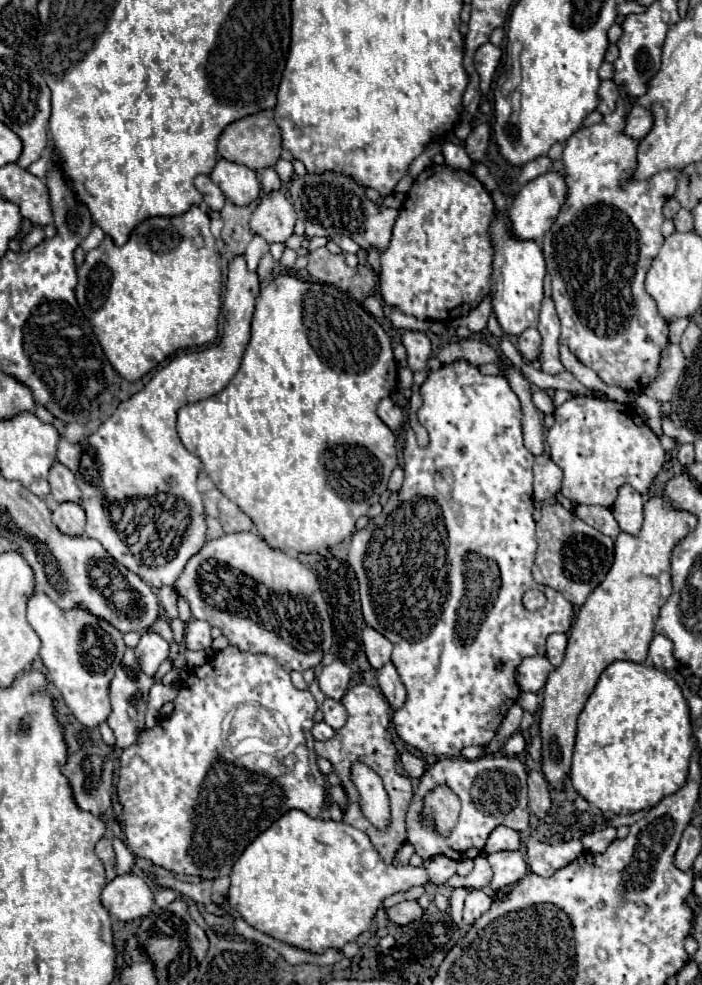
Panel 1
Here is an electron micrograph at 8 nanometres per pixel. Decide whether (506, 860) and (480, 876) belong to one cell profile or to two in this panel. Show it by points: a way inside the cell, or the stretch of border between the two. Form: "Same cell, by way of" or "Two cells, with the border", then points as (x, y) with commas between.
Two cells, with the border (487, 856), (487, 859), (489, 860), (489, 863), (491, 864), (493, 870), (493, 878), (490, 884), (491, 891)

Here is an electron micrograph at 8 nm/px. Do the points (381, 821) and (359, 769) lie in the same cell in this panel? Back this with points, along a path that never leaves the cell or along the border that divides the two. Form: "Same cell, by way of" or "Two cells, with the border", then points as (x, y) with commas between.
Same cell, by way of (368, 796)

